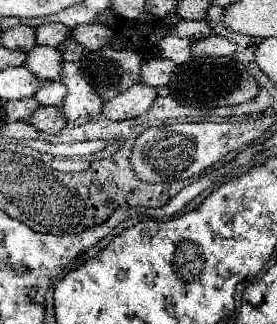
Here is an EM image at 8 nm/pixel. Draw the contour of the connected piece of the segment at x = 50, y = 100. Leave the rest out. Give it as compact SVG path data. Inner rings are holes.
M43 80L43 86L41 90L37 90L35 100L41 106L61 106L65 94L67 94L67 88L59 80Z

